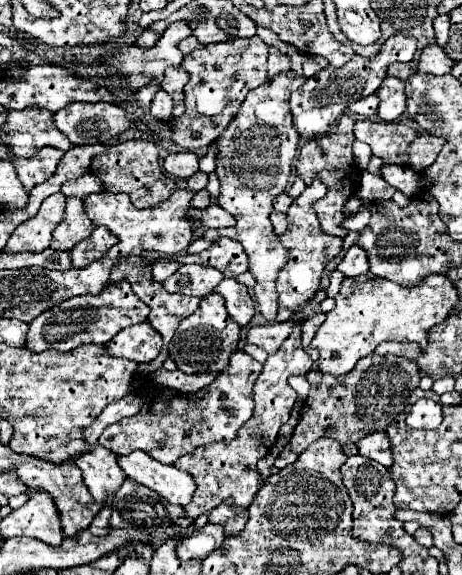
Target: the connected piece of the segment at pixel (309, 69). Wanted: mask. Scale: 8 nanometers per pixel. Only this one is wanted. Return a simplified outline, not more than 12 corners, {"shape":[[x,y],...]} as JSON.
{"shape":[[308,56],[303,63],[306,78],[326,68],[329,62],[321,56]]}

